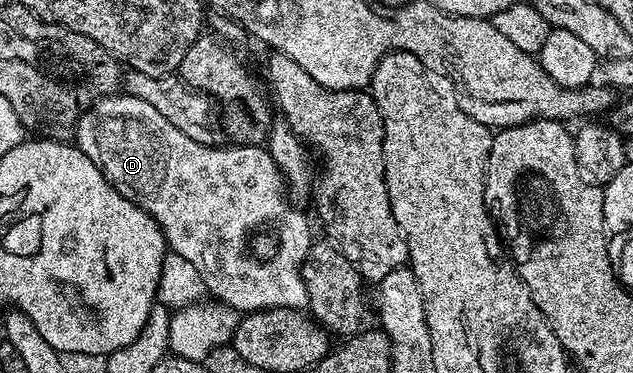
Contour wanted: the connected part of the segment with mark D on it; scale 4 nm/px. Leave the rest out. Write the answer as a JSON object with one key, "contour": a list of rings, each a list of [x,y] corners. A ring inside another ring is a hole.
{"contour":[[[114,95],[112,97],[103,97],[96,101],[94,105],[85,112],[77,121],[77,131],[75,134],[75,144],[87,155],[87,159],[91,159],[91,163],[95,163],[95,167],[99,167],[99,171],[103,171],[103,175],[111,182],[119,191],[119,195],[123,195],[131,203],[138,205],[143,211],[147,211],[147,215],[151,215],[155,219],[155,223],[159,223],[159,227],[165,233],[165,244],[172,252],[183,255],[183,259],[188,259],[191,263],[195,263],[195,267],[201,273],[201,278],[205,280],[206,290],[216,300],[224,305],[230,305],[238,311],[254,311],[262,309],[275,308],[293,308],[304,310],[308,306],[307,287],[303,283],[303,275],[301,274],[301,264],[307,259],[307,251],[312,247],[315,240],[315,234],[309,230],[309,221],[300,213],[297,208],[291,204],[290,198],[287,196],[287,186],[284,177],[281,176],[279,167],[275,163],[275,159],[269,154],[268,148],[261,145],[239,145],[234,144],[233,149],[225,149],[226,147],[214,147],[204,145],[203,143],[195,143],[195,139],[187,139],[187,135],[183,135],[183,131],[179,131],[179,127],[174,125],[167,119],[163,119],[163,115],[159,115],[159,111],[155,111],[155,107],[151,107],[151,103],[143,103],[143,99],[135,99],[128,95]],[[260,225],[277,225],[277,254],[270,261],[256,261],[249,254],[249,237],[248,233],[252,229],[257,229]]]}

